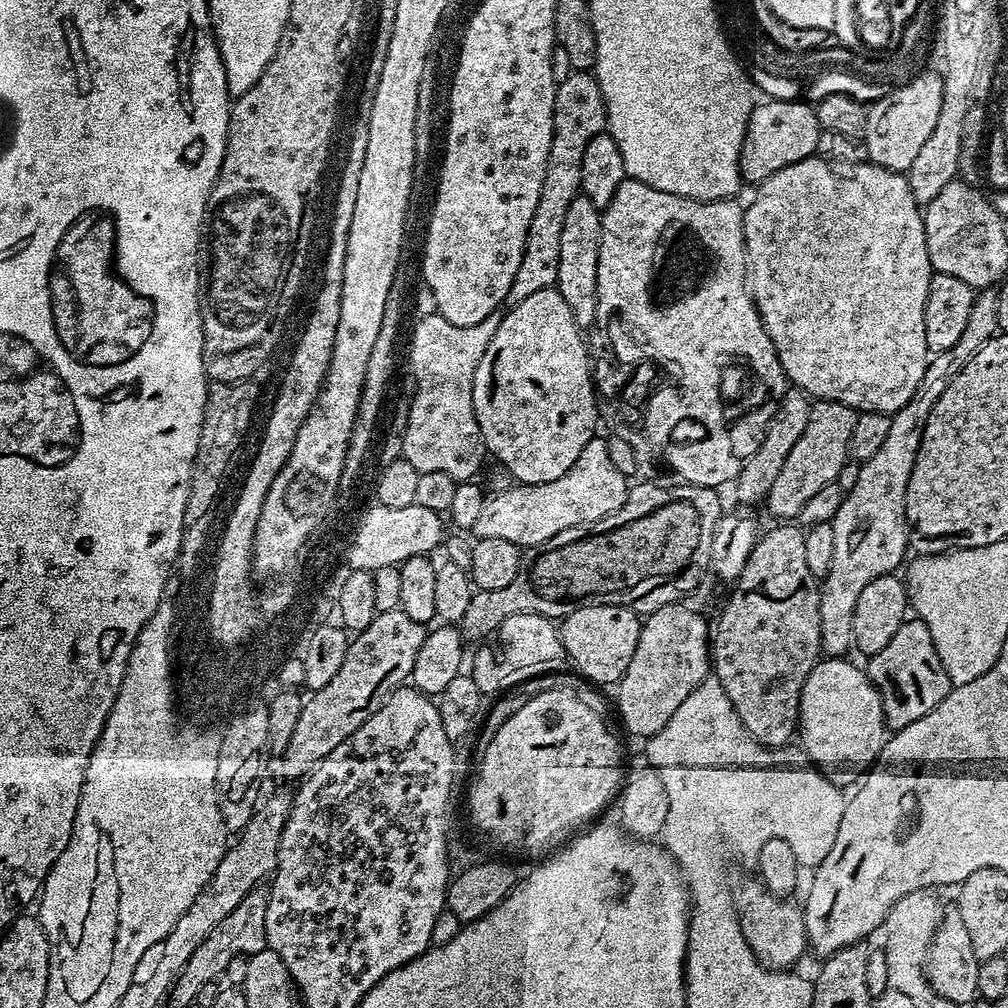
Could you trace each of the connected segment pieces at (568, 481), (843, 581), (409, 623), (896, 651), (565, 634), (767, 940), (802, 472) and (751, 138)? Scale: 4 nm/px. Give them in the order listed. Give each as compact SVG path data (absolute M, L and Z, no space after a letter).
M594 438L582 450L578 462L574 462L572 469L562 478L545 484L517 483L516 488L508 488L500 492L496 497L489 499L484 505L484 517L478 525L480 536L493 536L494 538L506 538L506 542L519 544L521 549L527 550L548 543L559 532L571 533L572 528L579 524L584 526L599 525L611 512L617 512L626 502L628 497L629 481L618 470L614 470L614 462L610 462L607 443L603 439Z
M992 286L981 289L975 295L966 330L962 330L958 342L954 342L950 350L942 350L929 359L926 374L922 374L922 382L918 382L918 390L914 390L914 398L910 398L902 410L891 413L890 431L882 446L878 446L878 454L863 461L858 482L853 489L843 493L836 511L831 513L834 558L830 558L830 570L819 585L820 646L825 657L843 657L847 653L844 651L853 647L854 606L858 606L858 597L864 587L874 582L874 578L893 575L896 567L905 563L908 540L910 544L908 483L918 458L918 446L924 441L924 427L946 386L950 386L966 362L970 362L974 354L978 354L978 350L997 335L998 296L999 291Z
M399 610L394 612L377 612L374 622L366 626L366 630L355 633L351 637L348 649L346 650L346 662L342 662L338 674L334 674L334 679L322 686L322 690L311 693L305 699L302 706L302 714L294 726L294 734L290 734L290 742L286 742L286 750L279 753L280 772L288 780L299 781L308 775L330 750L342 746L366 718L374 715L383 704L386 698L395 688L401 687L411 677L414 670L414 658L418 658L418 650L422 650L422 642L426 635L425 625L414 622L414 618L406 618L406 614Z
M919 618L905 619L894 638L878 654L867 657L866 671L884 700L884 722L892 730L910 726L910 722L918 722L918 718L930 714L954 687L942 666L942 658L938 658L938 650L934 650L930 630Z
M581 604L573 607L558 624L565 657L569 661L572 659L571 667L585 681L616 686L626 674L634 648L638 645L641 623L641 617L635 610L621 604Z
M752 878L735 893L736 910L740 914L740 925L748 945L761 964L773 970L788 970L800 960L804 948L809 947L804 914L799 903L791 904L791 899L775 896L769 888Z
M816 400L813 403L806 430L802 430L802 438L794 442L778 479L774 486L770 486L766 507L777 516L777 521L795 521L795 516L803 513L806 502L816 499L828 485L837 483L839 470L850 459L848 439L850 434L854 434L857 415L856 409L839 404L836 400Z
M765 99L757 103L750 114L748 129L740 151L740 175L752 186L763 184L766 178L778 174L794 162L802 162L808 156L817 155L822 129L816 117L815 107L803 99Z

